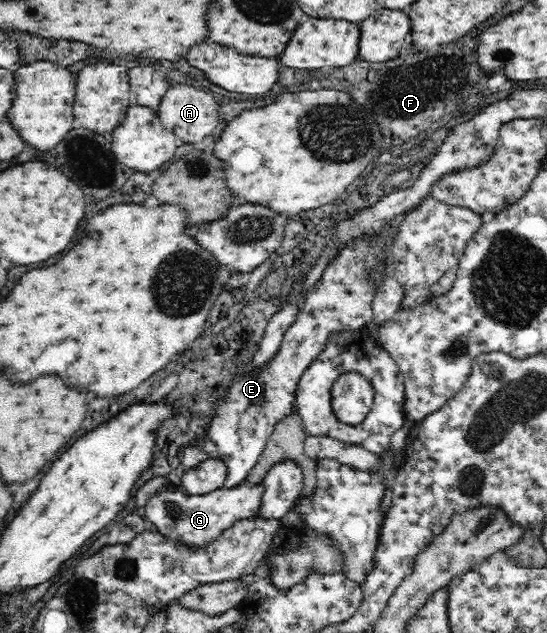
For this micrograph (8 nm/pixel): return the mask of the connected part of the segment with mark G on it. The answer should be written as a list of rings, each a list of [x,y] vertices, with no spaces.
[[[264,480],[243,483],[235,489],[223,487],[203,495],[183,494],[183,491],[161,487],[152,493],[142,507],[142,514],[149,527],[187,544],[204,544],[213,541],[218,535],[236,521],[256,518],[261,515],[263,497],[267,491]]]

